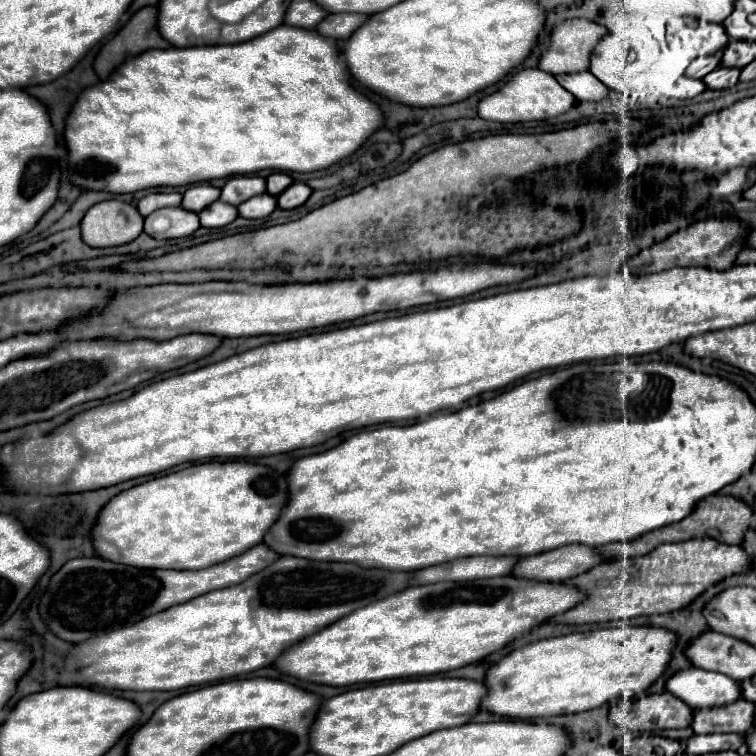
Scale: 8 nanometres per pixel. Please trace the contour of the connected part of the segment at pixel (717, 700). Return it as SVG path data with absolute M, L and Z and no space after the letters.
M686 668L666 680L666 690L684 700L692 710L724 706L740 698L738 682L702 668Z

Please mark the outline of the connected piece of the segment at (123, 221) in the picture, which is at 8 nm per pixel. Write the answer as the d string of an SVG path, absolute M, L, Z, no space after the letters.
M106 200L92 206L80 228L82 240L92 248L122 246L132 242L142 232L144 218L138 210L120 200Z

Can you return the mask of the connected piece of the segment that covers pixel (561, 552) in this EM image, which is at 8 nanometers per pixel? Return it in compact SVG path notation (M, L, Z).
M580 544L562 546L550 552L542 552L536 556L526 556L514 564L510 576L526 578L526 580L544 580L544 582L564 582L574 578L588 568L594 568L602 558L594 548L586 548Z

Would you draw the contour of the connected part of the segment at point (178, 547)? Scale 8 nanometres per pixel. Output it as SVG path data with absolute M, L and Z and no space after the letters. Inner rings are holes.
M206 462L206 464L194 464L194 466L182 468L178 472L170 472L170 474L152 478L148 482L142 482L138 486L122 490L118 496L114 496L98 512L96 524L94 524L92 534L90 534L92 548L94 548L96 556L102 558L102 560L114 560L116 564L126 564L126 566L134 566L134 568L170 568L170 570L198 570L198 568L206 568L210 564L218 564L222 560L228 560L230 556L238 556L238 554L246 552L246 548L252 548L254 544L260 544L262 536L266 534L270 524L274 524L274 520L278 518L278 512L286 504L286 494L288 494L286 476L274 472L274 470L266 468L266 466L256 466L256 464L246 464L246 462Z

